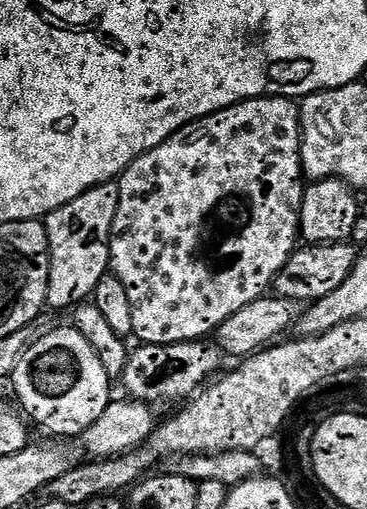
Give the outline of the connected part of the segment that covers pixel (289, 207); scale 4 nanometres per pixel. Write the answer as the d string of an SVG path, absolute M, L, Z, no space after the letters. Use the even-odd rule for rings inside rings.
M249 98L228 106L226 110L200 118L172 134L151 152L135 159L119 176L117 187L119 208L115 212L109 237L109 264L111 273L121 281L127 292L127 300L131 302L132 337L147 346L170 346L208 339L228 318L262 297L272 287L277 274L289 263L294 250L298 249L301 228L299 207L305 195L301 169L301 107L291 98Z

